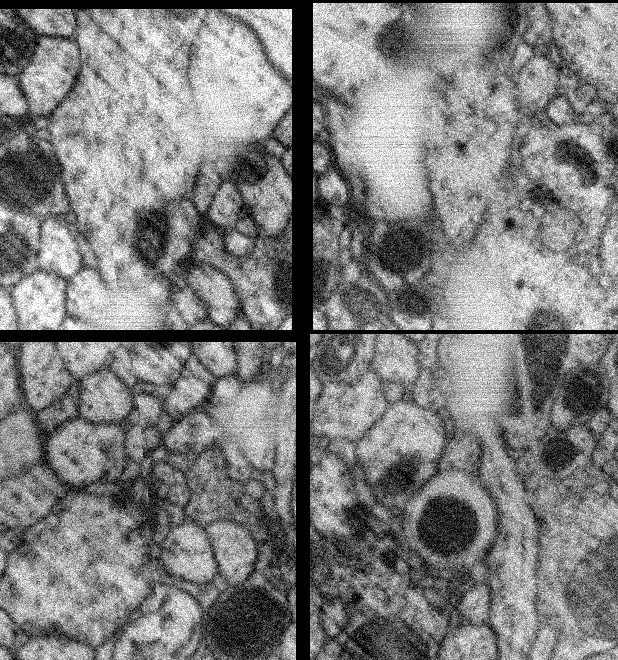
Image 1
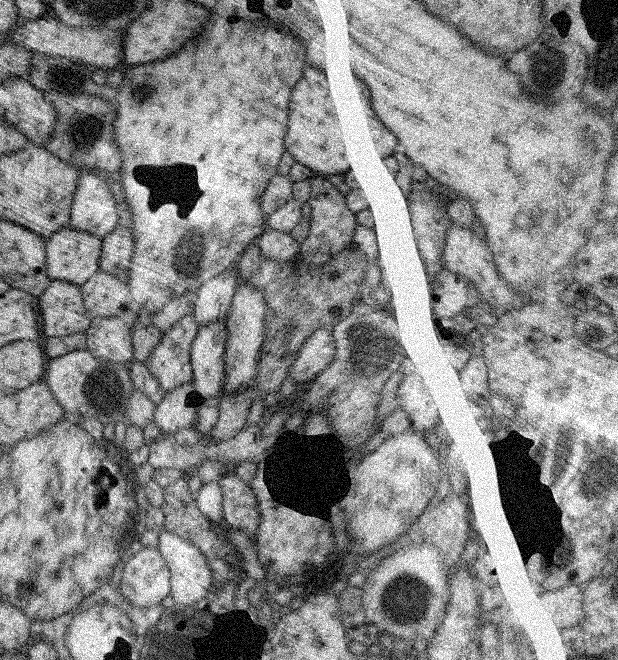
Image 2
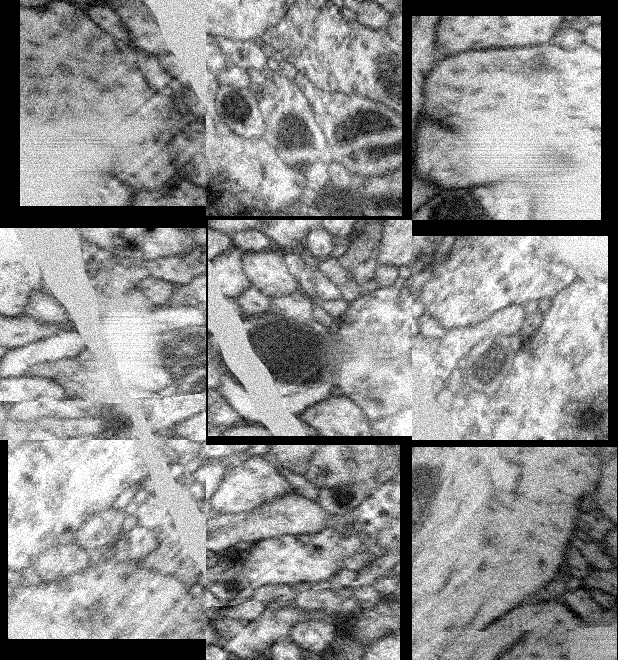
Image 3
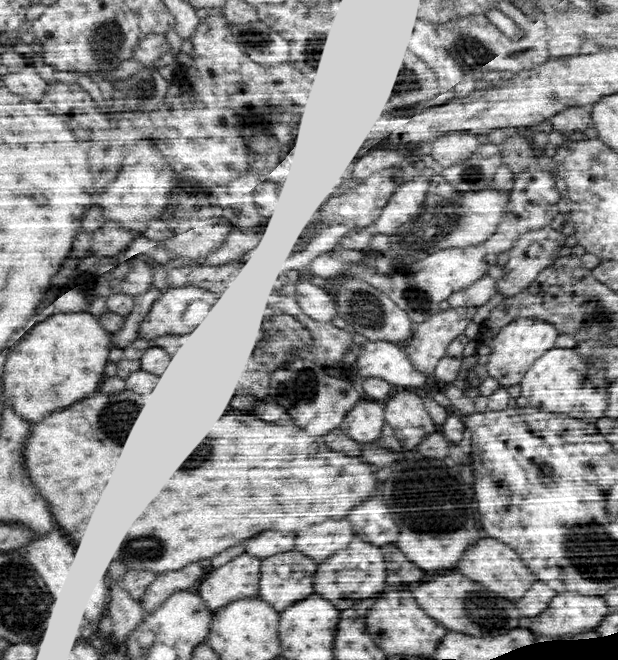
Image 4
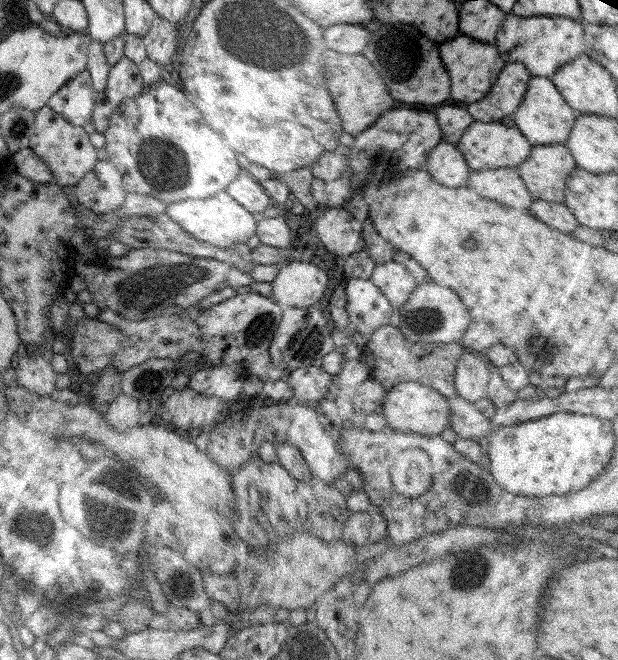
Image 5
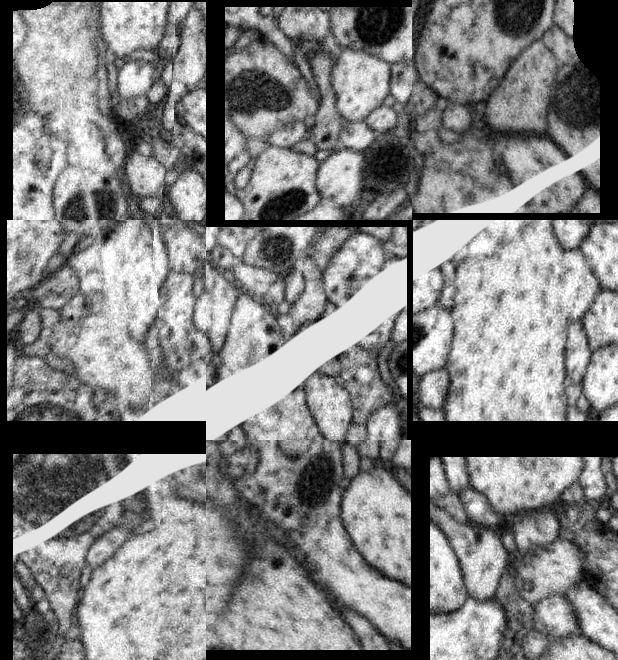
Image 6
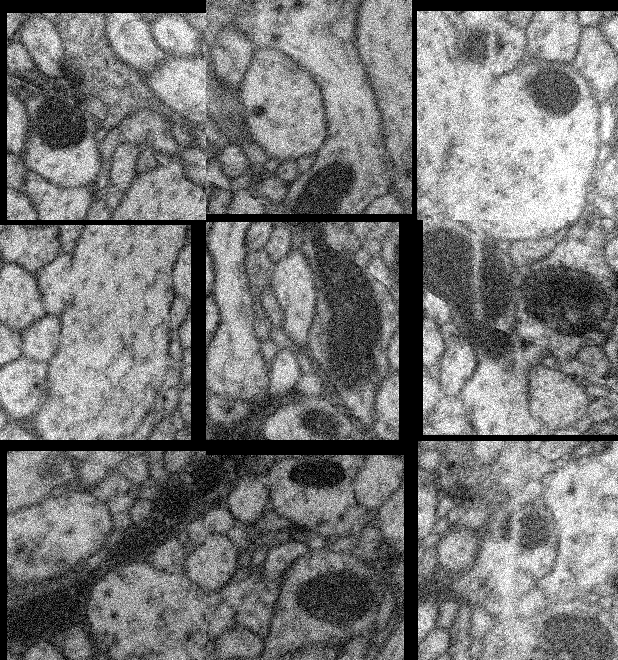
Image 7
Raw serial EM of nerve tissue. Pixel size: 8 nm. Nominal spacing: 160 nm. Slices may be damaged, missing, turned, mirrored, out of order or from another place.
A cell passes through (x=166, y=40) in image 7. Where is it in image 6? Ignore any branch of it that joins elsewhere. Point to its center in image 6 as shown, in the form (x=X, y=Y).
(x=554, y=615)

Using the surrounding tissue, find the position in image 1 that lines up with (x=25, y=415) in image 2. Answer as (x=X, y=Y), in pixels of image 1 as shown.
(x=29, y=506)

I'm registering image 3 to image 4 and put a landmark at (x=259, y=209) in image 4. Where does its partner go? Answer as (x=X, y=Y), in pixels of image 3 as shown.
(x=142, y=299)

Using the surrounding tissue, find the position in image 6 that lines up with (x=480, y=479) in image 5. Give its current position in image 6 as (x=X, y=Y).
(x=331, y=495)

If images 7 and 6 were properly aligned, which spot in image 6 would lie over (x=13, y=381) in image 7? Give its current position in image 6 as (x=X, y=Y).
(x=568, y=186)

